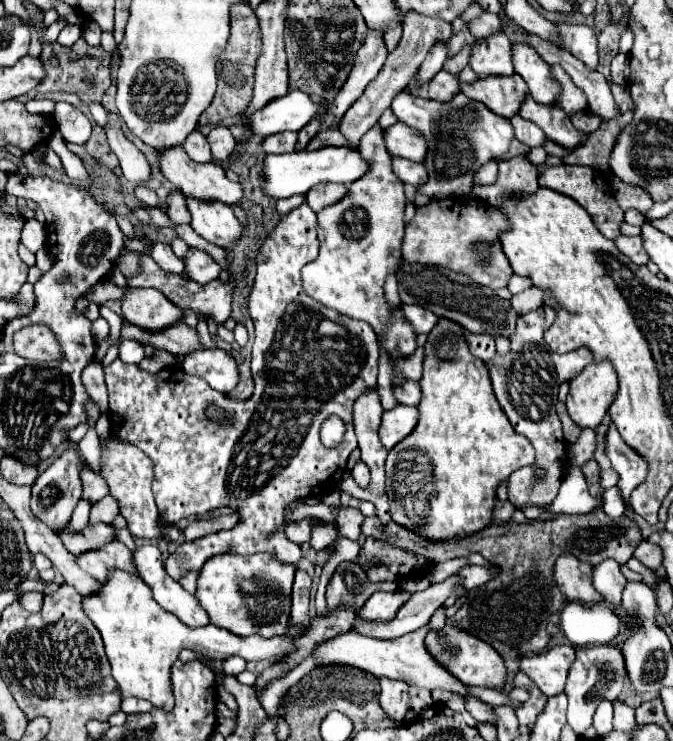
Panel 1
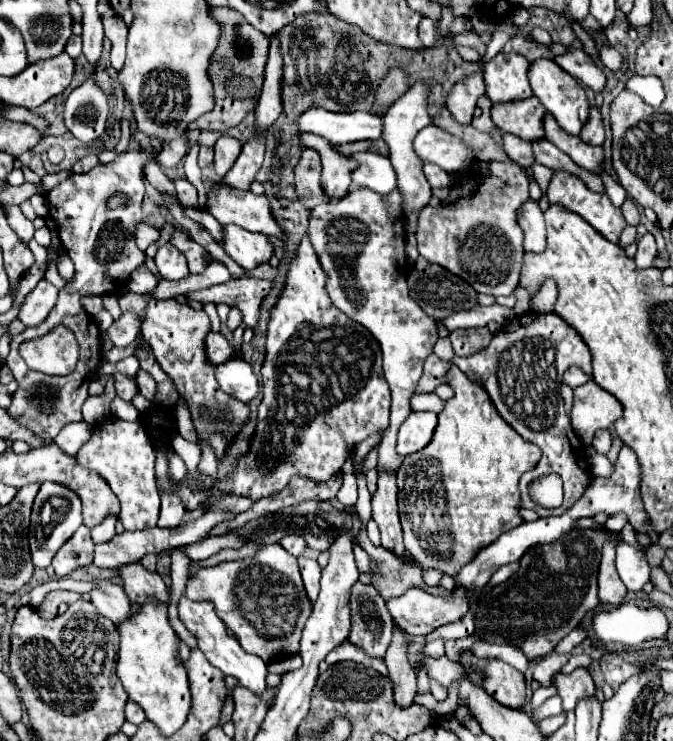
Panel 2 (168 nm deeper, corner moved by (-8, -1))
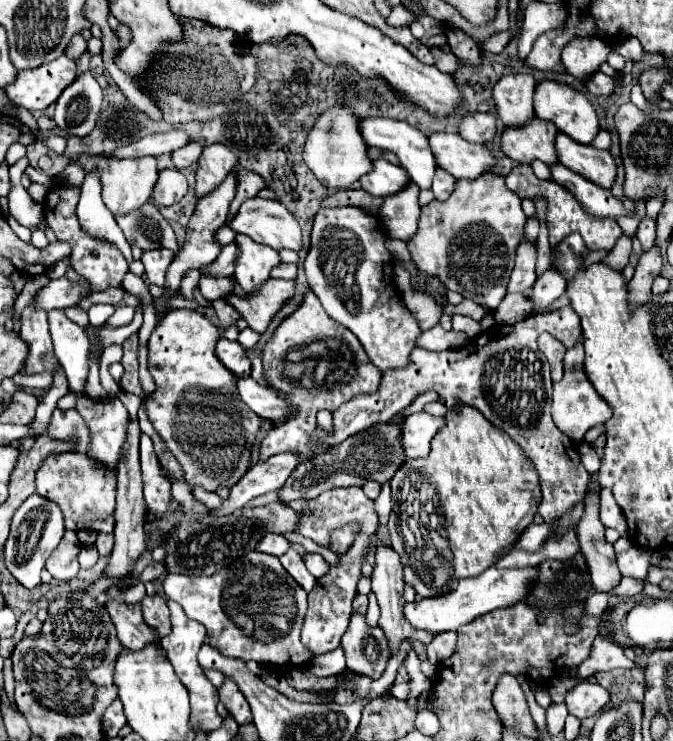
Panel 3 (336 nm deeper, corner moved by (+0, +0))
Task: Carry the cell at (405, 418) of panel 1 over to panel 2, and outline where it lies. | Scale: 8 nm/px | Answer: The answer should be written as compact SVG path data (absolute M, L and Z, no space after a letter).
M412 411L398 429L396 451L400 455L410 455L410 453L416 453L418 449L426 447L432 439L436 423L438 423L436 413L430 413L430 411L414 413Z

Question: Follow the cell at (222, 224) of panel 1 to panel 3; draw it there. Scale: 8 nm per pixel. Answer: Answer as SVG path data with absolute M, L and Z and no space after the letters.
M244 234L236 238L236 244L240 248L240 256L236 260L234 278L246 294L254 294L260 290L264 280L270 278L272 268L280 264L280 256L276 250L258 244Z

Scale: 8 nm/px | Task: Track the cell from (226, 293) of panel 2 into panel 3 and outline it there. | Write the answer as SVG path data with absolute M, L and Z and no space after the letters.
M270 278L260 292L250 294L246 300L232 294L226 300L240 312L254 332L266 332L272 318L282 310L282 306L296 294L294 280Z

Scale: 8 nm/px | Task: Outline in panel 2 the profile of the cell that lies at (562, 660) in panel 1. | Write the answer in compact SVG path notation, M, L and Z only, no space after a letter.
M576 667L572 673L562 673L558 671L554 677L556 691L562 699L564 711L570 711L576 707L576 701L582 697L590 697L596 693L592 675L586 667Z

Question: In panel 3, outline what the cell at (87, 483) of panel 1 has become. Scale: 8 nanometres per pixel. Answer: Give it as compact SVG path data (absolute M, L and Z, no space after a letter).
M66 452L48 456L36 474L36 492L46 500L52 500L64 512L64 524L68 530L106 532L114 530L114 504L116 504L116 474L108 468L100 468L96 460L88 460L86 454Z

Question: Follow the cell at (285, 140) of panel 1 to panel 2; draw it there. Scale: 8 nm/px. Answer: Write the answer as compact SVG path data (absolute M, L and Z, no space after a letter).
M302 133L300 143L306 147L316 147L316 151L322 155L322 189L332 199L342 199L348 193L350 187L350 171L354 169L354 163L348 161L344 155L336 153L332 149L332 143L311 133Z

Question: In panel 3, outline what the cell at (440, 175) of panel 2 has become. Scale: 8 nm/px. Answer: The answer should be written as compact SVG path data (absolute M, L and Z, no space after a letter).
M438 168L436 176L434 176L434 184L432 184L436 200L448 200L448 196L454 192L454 186L456 186L456 178L452 174L444 172L442 168Z

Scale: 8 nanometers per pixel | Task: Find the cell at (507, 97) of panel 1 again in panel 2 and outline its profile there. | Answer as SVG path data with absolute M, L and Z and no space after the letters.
M536 95L526 97L524 101L508 101L500 105L494 103L490 109L492 121L500 129L514 133L526 141L536 141L544 137L542 129L544 113L546 109L540 105L540 101L536 101Z

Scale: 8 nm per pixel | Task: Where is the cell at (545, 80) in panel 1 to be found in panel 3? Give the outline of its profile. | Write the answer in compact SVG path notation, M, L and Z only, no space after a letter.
M544 80L544 82L536 84L534 110L536 110L536 116L540 116L540 120L552 122L560 132L564 132L566 136L570 136L578 144L586 144L586 146L592 144L592 140L600 132L598 114L592 106L592 102L582 92L576 92L574 88L570 88L566 84L552 82L552 80Z

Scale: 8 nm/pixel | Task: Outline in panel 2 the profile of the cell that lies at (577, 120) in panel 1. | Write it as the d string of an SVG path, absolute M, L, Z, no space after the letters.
M592 107L588 121L584 123L580 137L584 137L584 141L592 141L592 145L602 145L604 143L604 123L602 123L602 115L600 109Z

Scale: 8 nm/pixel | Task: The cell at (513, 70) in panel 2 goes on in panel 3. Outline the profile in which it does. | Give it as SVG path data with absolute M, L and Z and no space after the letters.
M508 74L496 82L492 96L498 116L506 126L518 128L532 120L534 86L536 82L530 74Z

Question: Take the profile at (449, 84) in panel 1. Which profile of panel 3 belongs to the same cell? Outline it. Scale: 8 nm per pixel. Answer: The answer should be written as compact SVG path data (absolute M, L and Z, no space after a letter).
M464 114L460 124L460 136L476 144L492 142L496 138L496 132L496 118L492 114Z

